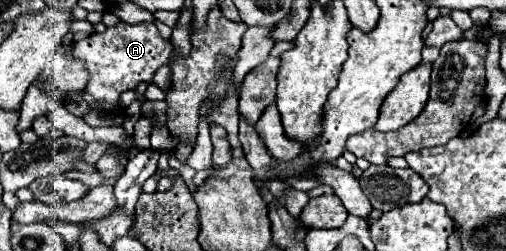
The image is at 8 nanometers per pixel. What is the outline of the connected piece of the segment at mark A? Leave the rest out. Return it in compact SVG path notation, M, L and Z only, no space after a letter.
M118 22L118 26L106 28L104 34L90 34L84 40L74 42L72 54L86 62L90 72L86 92L98 98L102 110L118 108L118 96L128 90L136 88L140 82L152 82L156 70L170 60L172 42L162 38L158 28L152 22L142 24L126 24Z

